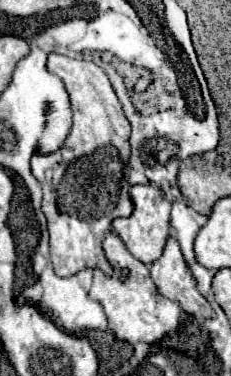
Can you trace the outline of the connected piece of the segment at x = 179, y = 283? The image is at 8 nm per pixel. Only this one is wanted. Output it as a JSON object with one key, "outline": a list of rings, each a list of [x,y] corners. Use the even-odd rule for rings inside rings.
{"outline":[[[175,237],[167,239],[163,255],[151,265],[151,279],[167,299],[179,301],[185,313],[193,317],[213,317],[213,309],[197,291],[197,283],[193,281],[185,259],[181,257]]]}

